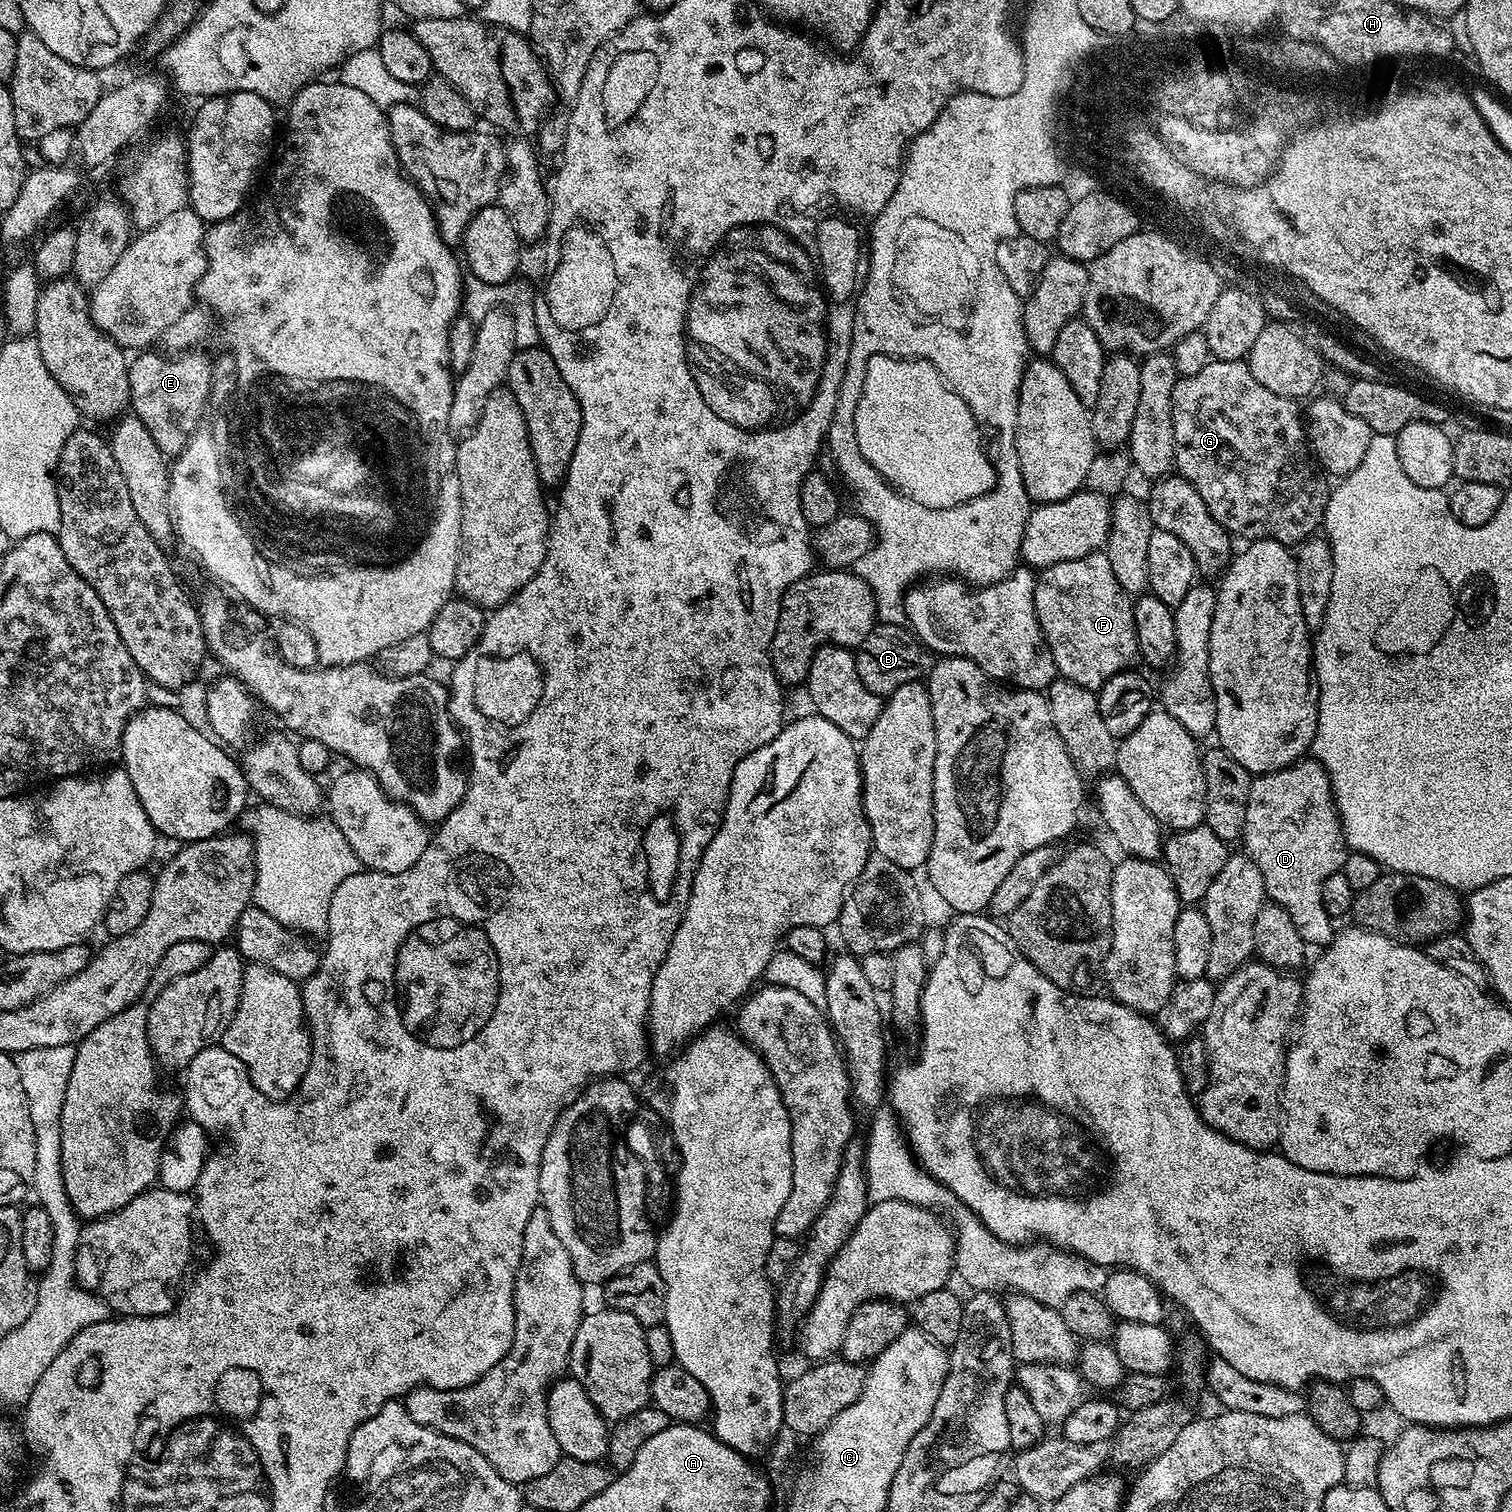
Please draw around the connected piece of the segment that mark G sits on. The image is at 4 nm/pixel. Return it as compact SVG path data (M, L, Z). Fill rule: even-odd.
M1214 358L1203 370L1198 370L1198 374L1180 376L1177 379L1172 395L1175 471L1192 483L1194 490L1198 490L1202 502L1206 502L1206 510L1210 510L1212 517L1233 537L1245 536L1245 541L1248 542L1273 540L1279 544L1299 546L1317 531L1315 528L1319 529L1324 523L1330 484L1327 484L1329 481L1326 479L1325 473L1318 467L1310 451L1306 435L1306 420L1302 415L1302 408L1296 404L1299 403L1291 396L1279 396L1274 394L1274 390L1266 390L1266 386L1262 386L1262 382L1258 382L1258 378L1254 378L1254 374L1250 374L1244 360L1217 360Z

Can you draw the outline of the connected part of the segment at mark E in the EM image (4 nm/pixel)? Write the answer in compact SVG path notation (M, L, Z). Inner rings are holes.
M144 350L128 365L131 411L150 430L154 446L165 457L175 458L188 445L193 432L201 427L204 407L208 404L208 383L212 380L212 364L200 350L180 355L165 355L156 350Z

